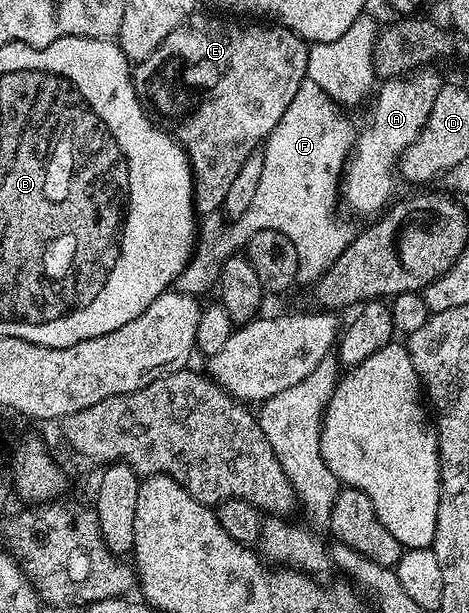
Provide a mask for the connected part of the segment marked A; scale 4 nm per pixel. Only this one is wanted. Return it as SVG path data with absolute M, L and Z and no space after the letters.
M421 68L412 71L403 80L388 80L380 91L375 91L376 103L368 114L364 131L354 138L354 149L346 159L342 175L342 202L352 210L383 211L393 201L392 189L397 179L394 175L404 150L424 131L430 108L438 100L438 92L446 84L446 78L436 68Z

